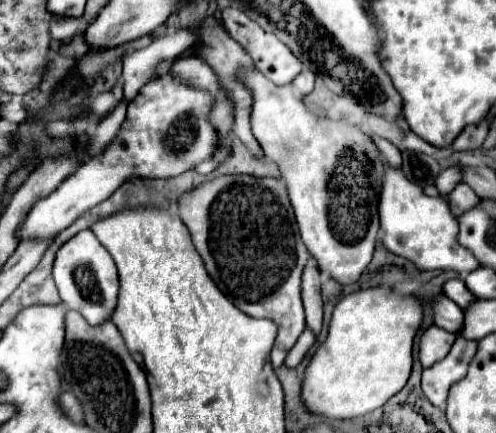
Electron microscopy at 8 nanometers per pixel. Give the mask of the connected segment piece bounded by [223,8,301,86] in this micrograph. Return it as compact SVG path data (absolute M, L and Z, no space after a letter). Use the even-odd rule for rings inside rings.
M225 8L223 10L223 24L229 32L229 36L239 42L243 46L243 50L253 58L255 62L255 68L267 76L273 84L277 86L285 86L289 84L299 72L301 72L301 62L293 58L291 50L287 50L287 46L283 46L283 42L279 42L279 38L267 34L257 22L251 22L251 18L247 18L241 10L235 10L235 8Z

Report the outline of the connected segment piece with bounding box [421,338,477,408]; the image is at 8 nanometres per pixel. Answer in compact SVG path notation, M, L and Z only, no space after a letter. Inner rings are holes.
M457 338L451 346L451 352L441 362L435 362L431 368L423 370L421 388L433 406L445 406L447 390L467 374L467 366L475 354L475 346L477 342Z

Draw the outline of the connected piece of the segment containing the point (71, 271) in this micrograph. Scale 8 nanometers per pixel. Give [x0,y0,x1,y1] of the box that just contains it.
[53,230,119,326]

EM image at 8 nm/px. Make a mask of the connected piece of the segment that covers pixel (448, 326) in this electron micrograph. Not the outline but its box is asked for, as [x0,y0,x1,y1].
[431,294,463,334]

